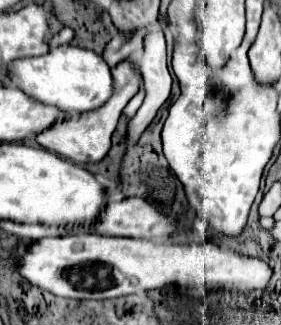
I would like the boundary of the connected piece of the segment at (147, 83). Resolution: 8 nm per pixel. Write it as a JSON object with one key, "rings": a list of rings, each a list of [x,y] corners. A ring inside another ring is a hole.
{"rings":[[[146,31],[144,33],[144,53],[140,57],[140,71],[144,77],[144,101],[138,109],[138,113],[130,119],[128,131],[126,131],[126,143],[128,147],[136,145],[144,129],[152,123],[158,109],[164,105],[164,101],[170,97],[172,77],[168,73],[166,65],[166,41],[164,33],[158,31]]]}

